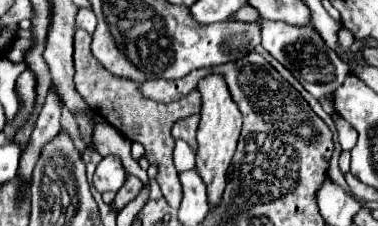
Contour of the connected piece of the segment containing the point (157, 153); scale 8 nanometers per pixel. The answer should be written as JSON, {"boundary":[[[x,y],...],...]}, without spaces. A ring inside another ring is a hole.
{"boundary":[[[85,30],[75,32],[75,88],[81,94],[81,98],[89,104],[89,108],[103,116],[111,126],[115,126],[125,138],[137,140],[145,146],[145,156],[147,160],[158,166],[156,181],[167,200],[167,204],[177,210],[179,202],[182,200],[182,187],[178,178],[178,172],[173,163],[173,148],[175,140],[171,135],[173,124],[181,118],[193,116],[201,112],[201,98],[199,92],[193,90],[185,98],[171,102],[171,104],[161,104],[161,102],[151,102],[145,98],[139,90],[139,84],[129,80],[129,78],[117,78],[109,74],[97,58],[91,54],[91,34]]]}

